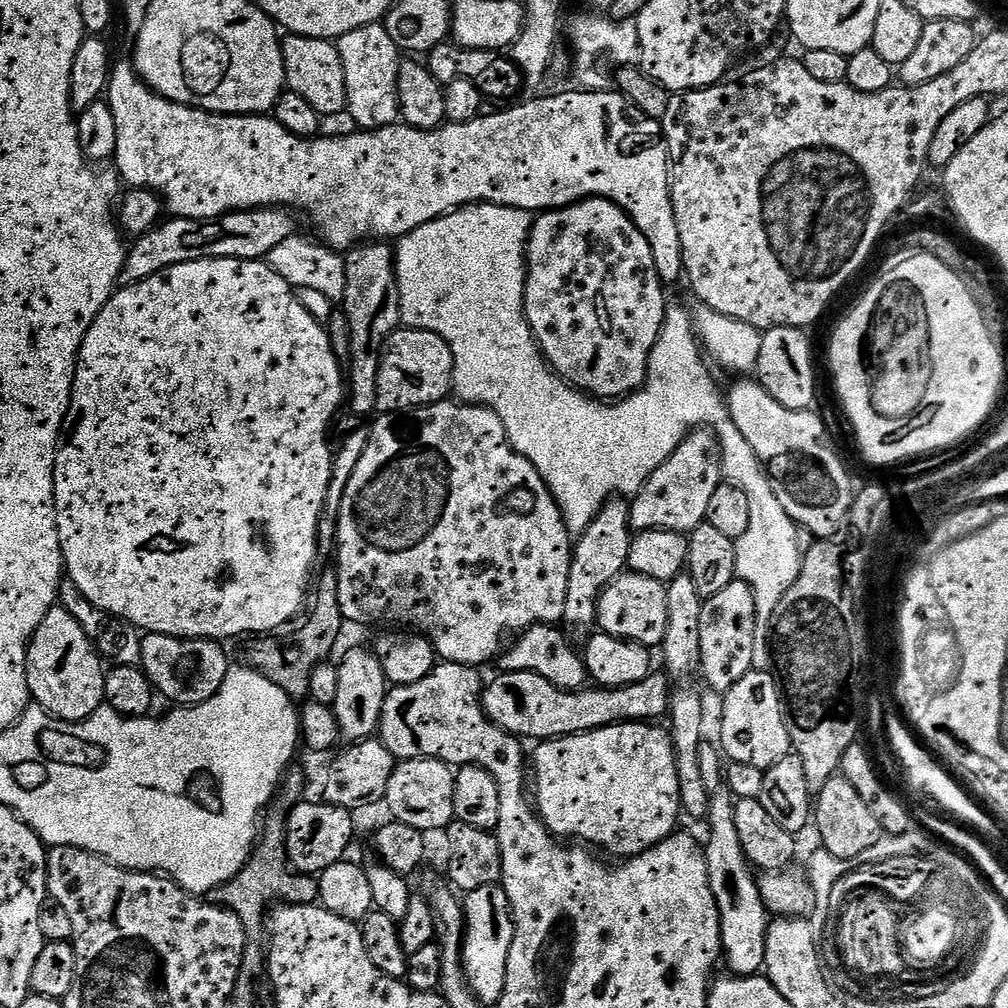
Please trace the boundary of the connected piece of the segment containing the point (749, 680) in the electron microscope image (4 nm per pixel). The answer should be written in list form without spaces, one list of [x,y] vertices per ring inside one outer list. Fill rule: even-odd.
[[[771,671],[747,672],[732,689],[723,693],[722,700],[724,709],[720,712],[718,744],[731,763],[746,762],[746,766],[758,766],[767,770],[774,766],[774,762],[792,752],[786,708],[782,703],[779,683]]]

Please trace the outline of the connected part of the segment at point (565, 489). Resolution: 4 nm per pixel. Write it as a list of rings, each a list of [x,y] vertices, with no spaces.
[[[469,204],[462,208],[457,208],[455,212],[448,212],[445,216],[439,216],[436,220],[426,222],[418,226],[414,231],[407,232],[405,236],[399,237],[398,245],[395,247],[396,257],[396,281],[400,291],[400,323],[406,328],[417,328],[438,334],[450,346],[450,354],[454,354],[454,374],[452,375],[452,387],[457,401],[465,404],[479,404],[481,408],[493,408],[502,418],[502,426],[506,426],[508,441],[518,454],[522,454],[538,470],[538,474],[546,482],[546,486],[552,492],[552,497],[558,502],[558,506],[564,515],[564,521],[569,533],[579,534],[585,532],[594,522],[594,518],[602,510],[602,506],[608,500],[613,499],[617,494],[624,498],[631,498],[639,492],[640,487],[647,482],[650,474],[674,454],[674,450],[685,438],[688,433],[703,426],[711,428],[720,440],[720,471],[725,481],[739,484],[742,490],[746,490],[746,498],[750,498],[750,527],[746,534],[736,541],[736,579],[746,582],[754,594],[754,606],[756,607],[756,631],[760,634],[768,634],[772,631],[772,618],[776,611],[780,609],[781,603],[789,602],[793,598],[792,587],[800,573],[800,562],[802,559],[802,543],[800,544],[801,529],[792,521],[790,514],[782,510],[782,502],[774,498],[772,481],[768,478],[768,473],[760,467],[760,459],[750,450],[750,442],[742,438],[738,426],[728,413],[728,405],[722,392],[716,389],[716,384],[712,381],[712,376],[708,373],[708,368],[704,365],[704,360],[700,357],[700,348],[696,345],[696,332],[692,329],[692,320],[688,317],[688,312],[684,308],[667,309],[664,317],[664,325],[660,331],[658,342],[648,359],[648,376],[637,392],[630,396],[617,398],[611,402],[589,396],[588,393],[572,387],[568,381],[562,379],[552,371],[551,364],[544,359],[544,353],[540,351],[540,345],[532,337],[532,331],[528,325],[528,319],[524,313],[524,277],[526,275],[526,253],[528,251],[528,234],[532,230],[533,217],[520,208],[507,208],[501,204]]]

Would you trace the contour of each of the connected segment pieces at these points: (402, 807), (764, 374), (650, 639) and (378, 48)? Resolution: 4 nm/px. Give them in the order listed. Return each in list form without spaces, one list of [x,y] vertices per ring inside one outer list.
[[[406,760],[400,763],[397,763],[395,770],[390,774],[390,786],[386,790],[386,794],[384,795],[384,800],[386,801],[386,805],[388,804],[388,808],[392,811],[390,814],[392,820],[397,820],[398,822],[402,822],[406,826],[414,826],[418,831],[423,832],[425,834],[431,834],[431,832],[436,832],[439,830],[447,829],[448,825],[453,823],[454,820],[454,782],[456,781],[455,771],[449,765],[443,764],[441,760]]]
[[[770,328],[762,335],[755,379],[782,406],[790,410],[811,409],[816,400],[816,368],[812,365],[812,344],[802,328]]]
[[[628,570],[619,576],[600,596],[596,611],[599,631],[617,636],[623,640],[633,640],[652,650],[663,645],[668,625],[668,589],[661,581],[646,578],[642,574]]]
[[[383,23],[367,24],[358,30],[350,30],[350,34],[341,36],[335,41],[338,54],[342,58],[342,68],[346,70],[346,98],[348,99],[347,115],[352,115],[352,120],[357,129],[375,130],[385,128],[397,123],[401,119],[400,99],[398,98],[398,70],[402,53],[400,47],[386,34]]]

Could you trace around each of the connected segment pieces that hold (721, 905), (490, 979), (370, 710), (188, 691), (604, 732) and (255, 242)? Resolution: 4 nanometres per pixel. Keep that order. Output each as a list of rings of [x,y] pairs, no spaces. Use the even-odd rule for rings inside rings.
[[[728,794],[711,797],[708,806],[708,844],[703,845],[706,858],[706,874],[710,878],[710,890],[720,915],[720,950],[722,964],[733,976],[754,976],[764,972],[766,938],[770,913],[762,902],[760,885],[751,864],[748,863],[738,830],[734,830],[734,800]]]
[[[500,884],[482,886],[478,890],[467,893],[462,900],[464,906],[464,977],[468,979],[471,990],[481,1005],[494,1006],[502,998],[502,990],[506,986],[506,958],[510,954],[510,946],[514,942],[514,922],[512,908],[502,895]]]
[[[352,648],[338,660],[338,698],[331,704],[338,718],[341,737],[348,742],[359,742],[377,735],[382,706],[390,691],[390,681],[380,665],[375,651]]]
[[[149,632],[142,639],[139,667],[152,681],[152,687],[176,706],[191,706],[206,702],[224,681],[226,663],[224,652],[215,640],[183,640],[177,636],[163,636]]]
[[[652,722],[611,724],[593,732],[560,736],[535,745],[536,753],[530,756],[531,771],[532,768],[536,771],[534,807],[553,836],[580,841],[596,850],[605,848],[612,858],[627,858],[642,854],[677,831],[676,819],[682,816],[682,809],[676,746],[667,727],[656,727],[660,726]]]
[[[251,208],[249,212],[231,212],[213,220],[191,220],[181,216],[165,219],[146,234],[135,237],[120,275],[120,284],[137,284],[170,266],[186,262],[263,261],[276,246],[296,236],[296,220],[292,216],[295,215],[283,208]]]

